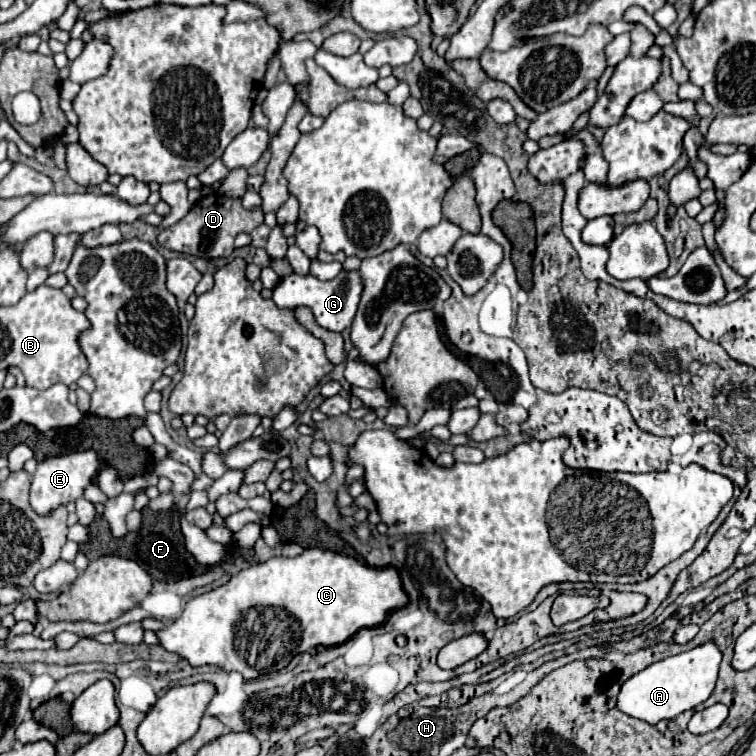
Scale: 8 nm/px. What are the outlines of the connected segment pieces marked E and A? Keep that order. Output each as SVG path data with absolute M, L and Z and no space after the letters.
M93 450L73 452L73 454L65 454L65 456L53 456L53 458L39 462L33 482L31 482L31 508L37 514L47 516L57 506L67 504L67 502L75 502L77 498L83 496L85 486L91 482L91 478L95 476L97 470L99 470L99 458Z
M711 640L701 646L695 646L693 650L663 658L647 666L645 670L633 674L627 682L623 682L617 708L649 724L657 724L663 718L675 718L677 714L695 708L697 704L705 702L711 696L717 682L719 662L721 662L721 652Z

